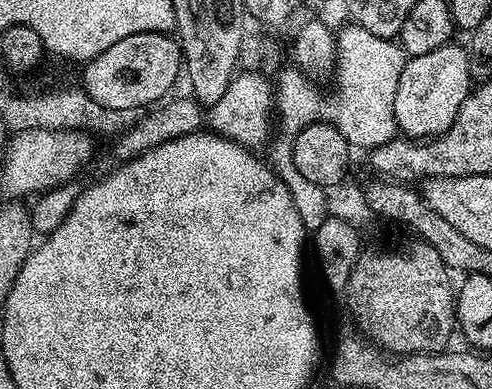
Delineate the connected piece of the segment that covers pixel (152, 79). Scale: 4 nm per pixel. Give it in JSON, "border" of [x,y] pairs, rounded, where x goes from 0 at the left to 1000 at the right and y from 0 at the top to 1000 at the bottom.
{"border":[[[337,82],[264,87],[264,98],[232,108],[224,129],[207,129],[207,139],[177,157],[169,175],[167,229],[183,252],[228,285],[268,293],[274,278],[293,283],[323,270],[343,244],[339,237],[370,195],[368,118],[356,90]]]}

